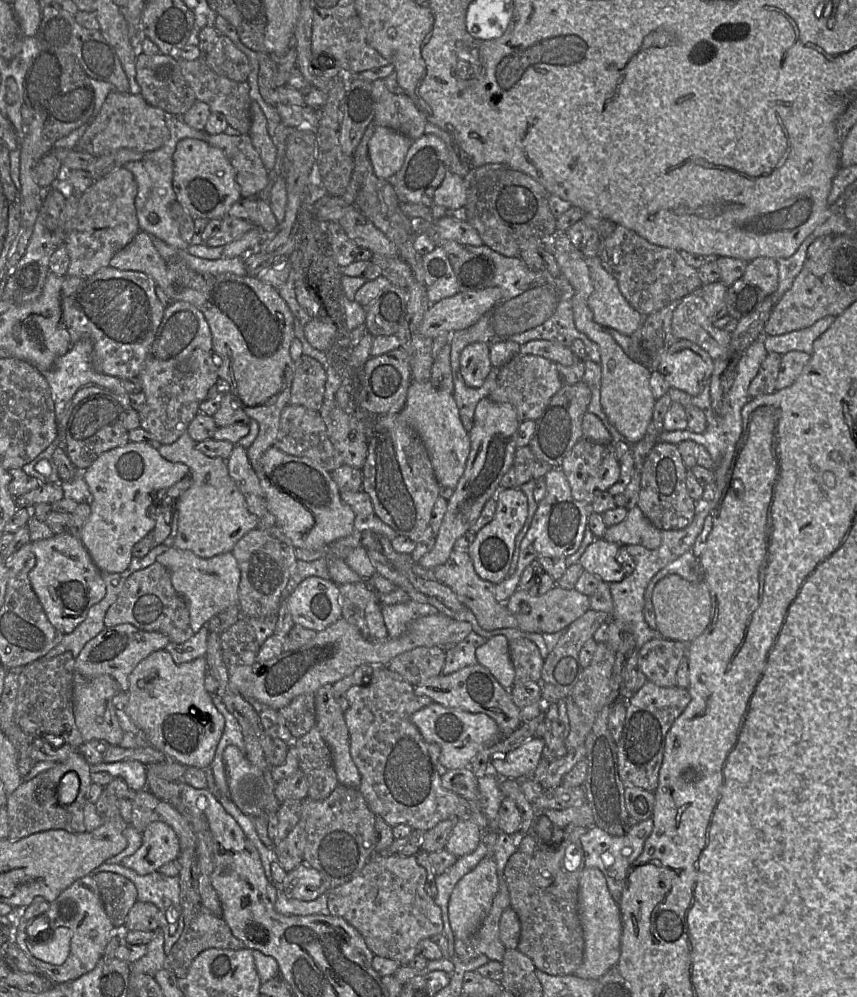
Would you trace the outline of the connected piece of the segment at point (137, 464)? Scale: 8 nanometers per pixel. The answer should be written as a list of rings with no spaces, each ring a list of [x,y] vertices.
[[[129,441],[125,446],[104,452],[81,473],[91,492],[92,502],[90,515],[82,527],[80,541],[101,572],[121,573],[131,562],[133,546],[151,533],[156,524],[156,513],[153,517],[148,516],[153,497],[157,494],[160,502],[169,487],[189,475],[189,468],[185,464],[165,460],[155,448],[146,443]]]

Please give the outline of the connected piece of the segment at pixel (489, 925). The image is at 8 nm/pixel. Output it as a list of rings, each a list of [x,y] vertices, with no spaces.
[[[504,874],[498,875],[498,891],[491,909],[478,930],[467,940],[454,941],[455,955],[462,962],[470,962],[480,955],[502,962],[505,946],[499,937],[499,922],[503,911],[510,906],[510,896]]]

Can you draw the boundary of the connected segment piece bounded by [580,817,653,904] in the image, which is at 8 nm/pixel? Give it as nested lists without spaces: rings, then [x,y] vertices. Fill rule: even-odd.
[[[650,817],[630,827],[623,836],[612,836],[596,825],[580,836],[585,867],[596,867],[603,873],[609,892],[617,904],[620,902],[629,866],[643,851],[645,840],[650,835],[652,828],[653,819]]]

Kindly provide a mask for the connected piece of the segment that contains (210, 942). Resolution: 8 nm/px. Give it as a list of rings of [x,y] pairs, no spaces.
[[[196,847],[180,849],[178,857],[180,863],[180,899],[184,916],[184,930],[167,954],[164,968],[173,971],[180,979],[186,975],[193,960],[208,948],[240,950],[244,943],[234,936],[230,927],[222,917],[213,915],[203,906],[199,892],[198,860]]]

